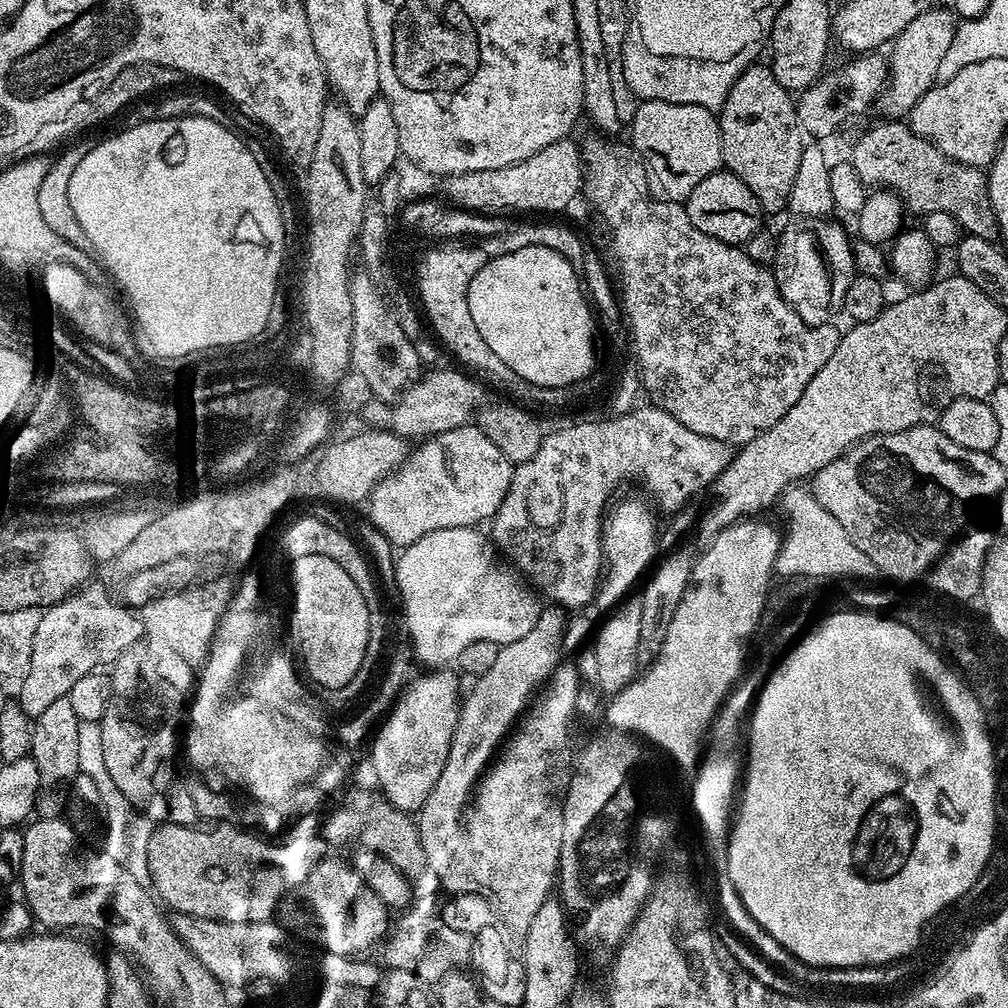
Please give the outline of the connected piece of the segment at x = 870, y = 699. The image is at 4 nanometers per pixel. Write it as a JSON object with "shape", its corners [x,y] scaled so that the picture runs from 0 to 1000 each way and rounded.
{"shape":[[[829,611],[829,615],[821,615],[813,627],[809,624],[799,626],[795,633],[792,647],[786,651],[782,659],[774,667],[770,667],[770,675],[765,675],[760,684],[752,687],[748,701],[744,706],[746,727],[740,730],[740,769],[736,774],[736,789],[732,794],[732,809],[728,813],[728,824],[720,834],[722,850],[720,856],[724,863],[724,875],[728,875],[728,883],[732,883],[732,891],[744,903],[744,907],[762,924],[786,948],[790,948],[797,956],[811,960],[857,960],[857,952],[881,952],[881,948],[893,948],[893,944],[901,944],[905,937],[909,937],[909,925],[913,925],[913,917],[933,901],[933,897],[940,897],[944,889],[952,889],[960,877],[964,877],[968,865],[972,865],[972,857],[976,857],[976,849],[980,849],[980,833],[984,833],[984,750],[980,750],[980,734],[976,734],[976,722],[972,722],[972,706],[968,706],[968,698],[964,698],[964,690],[937,667],[937,659],[905,631],[905,627],[897,627],[897,623],[889,623],[889,619],[873,619],[873,615],[864,615],[862,611]]]}

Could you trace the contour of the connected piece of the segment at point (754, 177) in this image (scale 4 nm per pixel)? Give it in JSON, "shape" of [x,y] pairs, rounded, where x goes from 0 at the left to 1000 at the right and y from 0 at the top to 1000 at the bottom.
{"shape":[[[754,62],[745,63],[730,78],[728,85],[724,85],[720,101],[712,108],[712,118],[717,166],[736,177],[759,211],[766,212],[782,206],[788,177],[792,177],[792,161],[796,161],[800,146],[800,135],[790,116],[787,92],[768,77],[765,66],[758,64],[757,67],[756,64]]]}

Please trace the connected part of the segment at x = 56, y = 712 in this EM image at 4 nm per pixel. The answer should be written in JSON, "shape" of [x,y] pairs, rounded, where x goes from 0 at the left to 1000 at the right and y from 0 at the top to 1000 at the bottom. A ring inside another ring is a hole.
{"shape":[[[66,690],[50,696],[42,704],[42,708],[35,711],[31,719],[32,736],[30,749],[38,760],[40,769],[40,786],[36,789],[35,805],[44,812],[56,812],[64,805],[67,797],[67,787],[74,770],[80,769],[81,763],[77,756],[77,708],[73,708]]]}

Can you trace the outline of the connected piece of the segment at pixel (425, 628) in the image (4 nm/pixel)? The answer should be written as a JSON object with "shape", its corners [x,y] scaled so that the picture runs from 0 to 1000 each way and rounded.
{"shape":[[[472,522],[431,526],[404,541],[393,556],[393,583],[397,586],[397,599],[401,602],[404,634],[412,654],[416,658],[418,655],[422,664],[440,665],[451,660],[458,645],[462,645],[462,641],[470,641],[470,637],[490,637],[497,641],[514,637],[514,633],[519,633],[536,612],[537,592],[521,578],[515,567],[501,559],[487,535],[475,526]]]}

